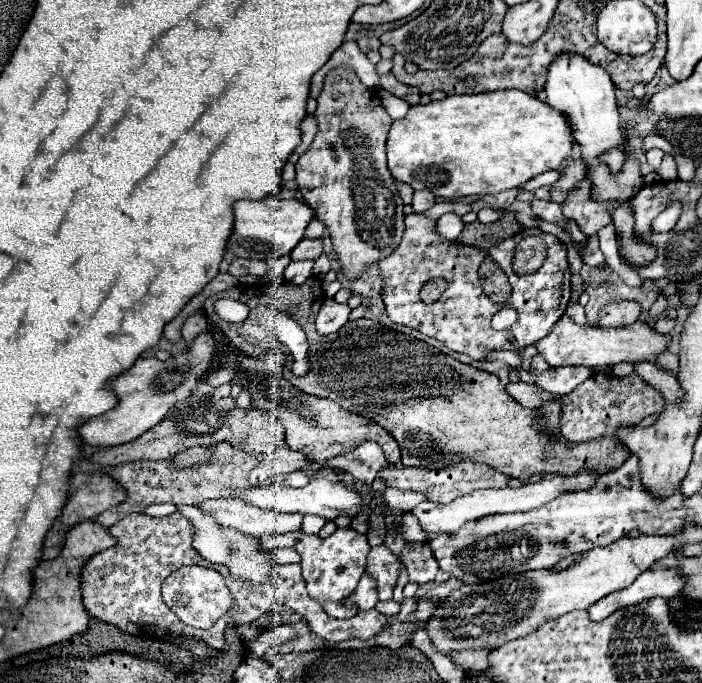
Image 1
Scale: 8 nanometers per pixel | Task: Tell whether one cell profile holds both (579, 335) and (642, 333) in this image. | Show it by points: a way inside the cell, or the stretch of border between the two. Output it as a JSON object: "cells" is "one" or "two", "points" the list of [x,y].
{"cells":"one","points":[[631,345]]}

